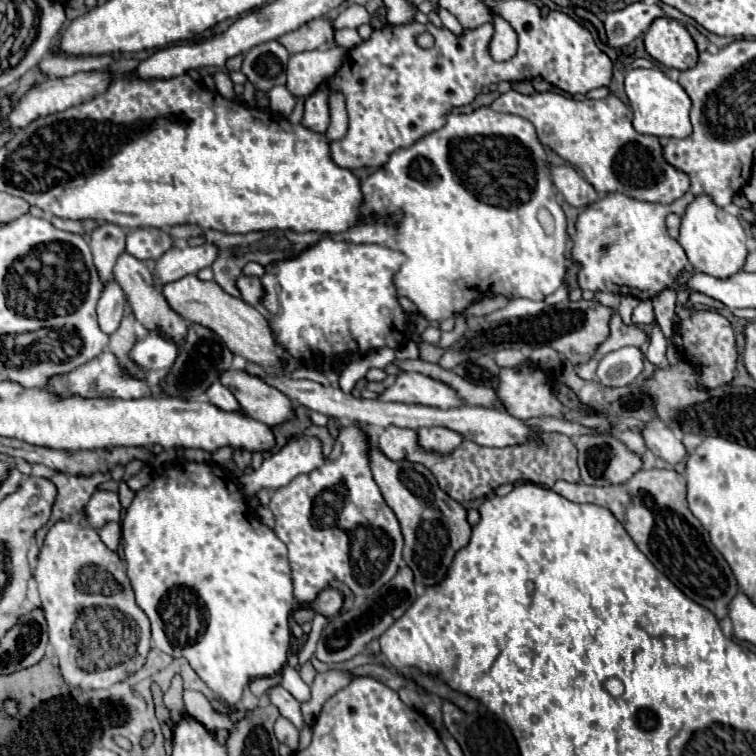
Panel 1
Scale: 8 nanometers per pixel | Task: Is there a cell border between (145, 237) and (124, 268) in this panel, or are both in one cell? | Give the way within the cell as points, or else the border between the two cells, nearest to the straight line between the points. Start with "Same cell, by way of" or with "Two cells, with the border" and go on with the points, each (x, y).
Two cells, with the border (125, 251), (128, 252), (128, 254), (132, 254), (132, 256), (135, 256), (136, 258), (143, 260), (145, 263), (150, 264)

